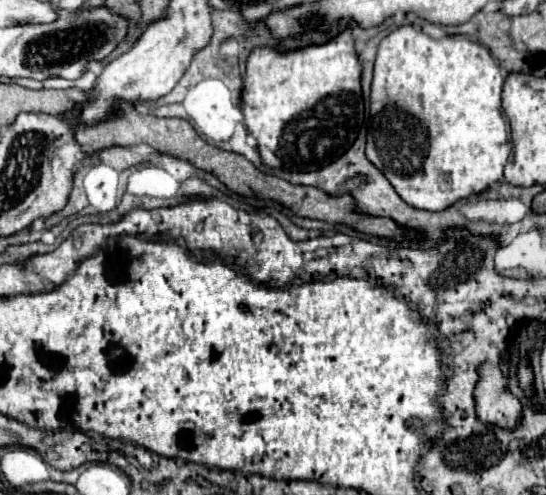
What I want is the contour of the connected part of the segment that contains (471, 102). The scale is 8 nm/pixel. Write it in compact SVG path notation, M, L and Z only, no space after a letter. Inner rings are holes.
M414 26L394 30L380 42L374 62L370 96L374 134L368 134L368 160L388 178L398 196L418 210L440 212L464 198L482 194L504 178L502 170L512 150L508 122L502 114L502 84L498 60L484 46L450 36L434 40ZM388 140L410 140L410 144L388 144Z

